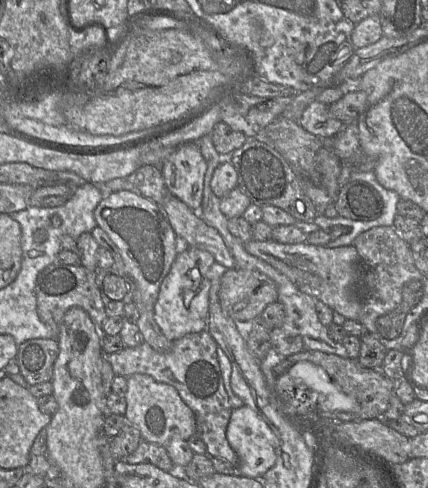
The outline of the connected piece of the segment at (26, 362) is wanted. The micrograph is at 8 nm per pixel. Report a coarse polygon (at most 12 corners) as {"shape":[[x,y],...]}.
{"shape":[[30,339],[18,348],[20,373],[31,385],[49,382],[57,339]]}

